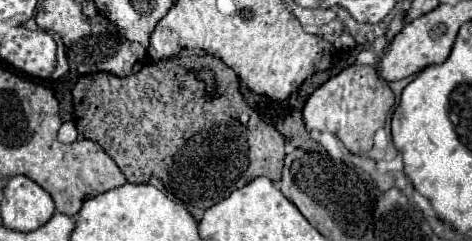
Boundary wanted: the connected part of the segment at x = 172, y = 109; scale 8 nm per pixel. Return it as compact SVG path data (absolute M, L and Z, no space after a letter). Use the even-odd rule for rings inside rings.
M182 56L158 64L148 64L140 72L126 78L118 78L106 72L86 74L72 88L72 96L76 112L74 122L78 132L82 132L84 138L98 142L104 152L118 164L128 182L148 184L150 176L156 176L164 190L182 204L208 210L258 176L266 176L272 182L278 182L282 176L282 164L286 156L286 142L282 134L274 126L250 116L252 110L240 94L238 76L216 56ZM202 66L212 66L216 74L216 94L210 100L200 96L202 82L188 72Z

